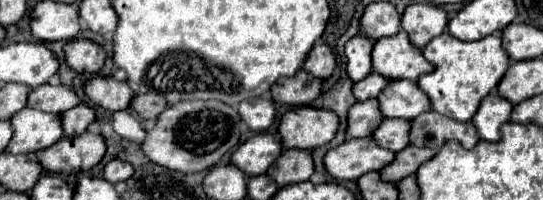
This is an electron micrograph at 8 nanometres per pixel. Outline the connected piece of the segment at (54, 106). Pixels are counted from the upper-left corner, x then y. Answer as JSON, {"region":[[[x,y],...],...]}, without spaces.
{"region":[[[38,86],[28,94],[28,102],[26,108],[34,108],[34,110],[42,110],[42,112],[50,112],[50,114],[60,114],[64,110],[74,108],[76,104],[80,104],[78,96],[66,88],[66,86]]]}

